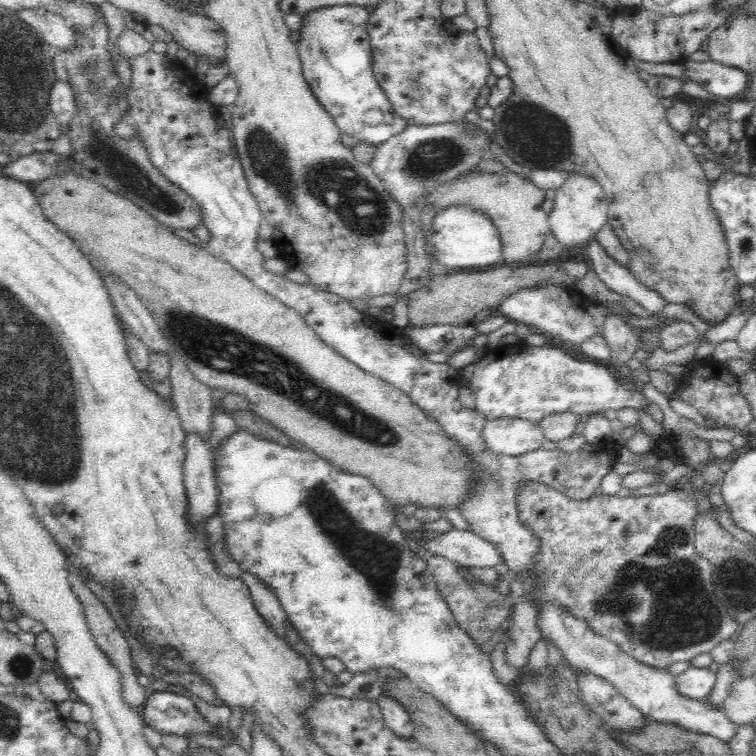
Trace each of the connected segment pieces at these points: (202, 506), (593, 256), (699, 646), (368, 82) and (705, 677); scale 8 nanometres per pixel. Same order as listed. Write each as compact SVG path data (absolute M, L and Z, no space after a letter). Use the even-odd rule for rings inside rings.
M186 432L184 438L184 487L188 497L188 519L199 525L217 510L217 488L213 475L213 453L208 438Z
M595 238L585 245L585 250L590 268L608 289L641 304L649 315L662 310L667 304L659 292L644 286L628 268L612 259Z
M524 482L518 488L515 504L518 519L538 535L539 548L534 565L541 581L536 582L530 592L514 599L508 622L494 632L494 640L506 645L505 659L513 669L525 666L532 649L542 640L537 603L554 603L566 609L586 622L596 634L614 642L622 652L654 668L667 668L673 662L690 661L700 654L710 653L714 646L729 640L742 627L716 597L712 565L694 547L698 507L692 495L679 485L650 496L620 497L601 493L574 500L540 482Z
M356 4L326 5L303 13L300 39L295 42L295 47L301 62L302 74L309 84L310 92L316 96L320 106L334 120L340 133L376 147L386 142L388 138L400 134L408 123L394 113L386 93L374 78L372 47L366 30L368 17L366 8Z
M690 666L684 672L675 676L677 691L686 698L705 700L714 686L717 675L708 667Z

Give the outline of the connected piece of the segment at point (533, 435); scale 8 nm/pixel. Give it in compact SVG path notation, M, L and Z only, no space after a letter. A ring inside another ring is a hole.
M508 417L487 419L482 437L493 453L506 456L520 456L538 450L545 440L539 423Z

